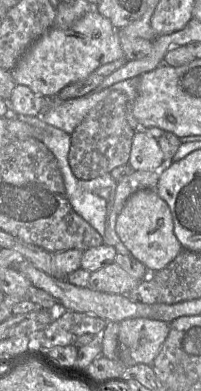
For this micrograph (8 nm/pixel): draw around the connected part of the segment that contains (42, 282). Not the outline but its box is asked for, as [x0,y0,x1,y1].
[16,260,153,323]

